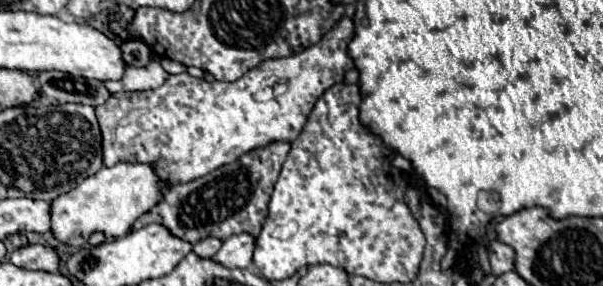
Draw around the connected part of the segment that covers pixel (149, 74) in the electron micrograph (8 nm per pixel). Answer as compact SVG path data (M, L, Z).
M157 55L151 57L147 67L127 67L127 75L119 81L107 81L105 87L109 93L121 93L121 91L147 91L161 87L169 73L161 67L161 61Z

